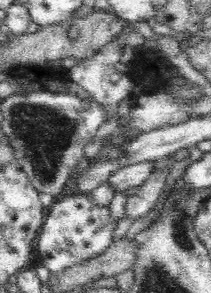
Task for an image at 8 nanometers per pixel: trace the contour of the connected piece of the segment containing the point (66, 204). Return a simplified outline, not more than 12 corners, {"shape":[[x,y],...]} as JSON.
{"shape":[[83,193],[51,206],[38,250],[51,273],[112,244],[108,207]]}

